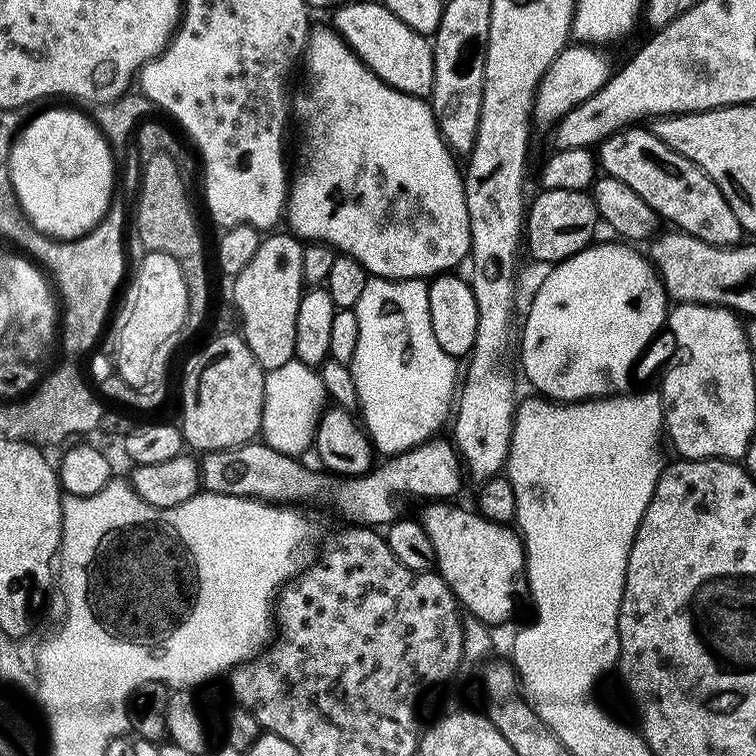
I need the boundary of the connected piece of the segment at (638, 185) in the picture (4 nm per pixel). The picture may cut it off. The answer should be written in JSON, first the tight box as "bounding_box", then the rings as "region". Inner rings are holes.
{"bounding_box":[598,126,745,248],"region":[[[633,126],[623,132],[615,132],[610,139],[599,145],[598,164],[605,177],[612,177],[630,186],[646,205],[655,210],[661,221],[669,220],[673,229],[692,235],[714,247],[735,248],[745,243],[745,230],[718,186],[698,165],[688,161],[682,154],[675,153],[647,127]]]}

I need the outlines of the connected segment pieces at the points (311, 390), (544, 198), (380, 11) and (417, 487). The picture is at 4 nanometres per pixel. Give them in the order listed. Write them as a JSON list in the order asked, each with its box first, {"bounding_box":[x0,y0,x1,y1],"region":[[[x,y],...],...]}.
[{"bounding_box":[263,360,328,457],"region":[[[295,360],[280,370],[267,373],[266,393],[270,397],[263,412],[263,443],[286,456],[303,457],[302,454],[307,449],[309,451],[315,443],[317,426],[328,400],[321,375]]]},{"bounding_box":[526,190,602,266],"region":[[[550,190],[539,195],[536,201],[531,201],[526,213],[526,252],[540,264],[555,266],[592,247],[597,239],[596,227],[601,227],[602,219],[588,192]]]},{"bounding_box":[330,3,435,97],"region":[[[383,3],[343,4],[331,13],[330,24],[351,46],[354,54],[358,54],[360,61],[394,90],[405,92],[408,96],[431,97],[435,86],[435,54],[429,37],[406,26],[406,22],[385,8]]]},{"bounding_box":[336,438,466,528],"region":[[[437,438],[428,441],[412,451],[403,452],[402,455],[387,459],[380,467],[375,467],[365,476],[353,477],[341,481],[340,488],[336,492],[336,508],[341,516],[352,526],[384,528],[395,523],[398,514],[394,512],[396,504],[395,496],[414,496],[416,498],[426,498],[432,502],[444,502],[452,500],[458,495],[462,488],[462,480],[466,478],[463,461],[455,445],[451,442],[444,442],[444,439]]]}]

